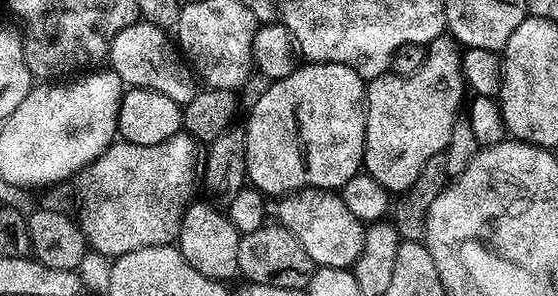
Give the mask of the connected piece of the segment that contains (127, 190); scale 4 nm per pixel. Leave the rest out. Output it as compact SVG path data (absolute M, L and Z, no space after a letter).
M178 134L167 138L167 142L159 142L155 146L139 146L138 144L127 144L124 142L114 142L106 148L104 154L95 158L86 168L81 169L75 177L75 183L72 185L72 193L75 197L75 221L81 228L85 236L85 243L90 249L93 248L101 256L116 258L125 254L131 254L131 250L143 250L147 246L163 246L164 244L173 244L177 236L181 233L181 216L185 209L189 207L194 199L193 187L199 184L199 152L197 156L198 141L194 140L188 134Z

